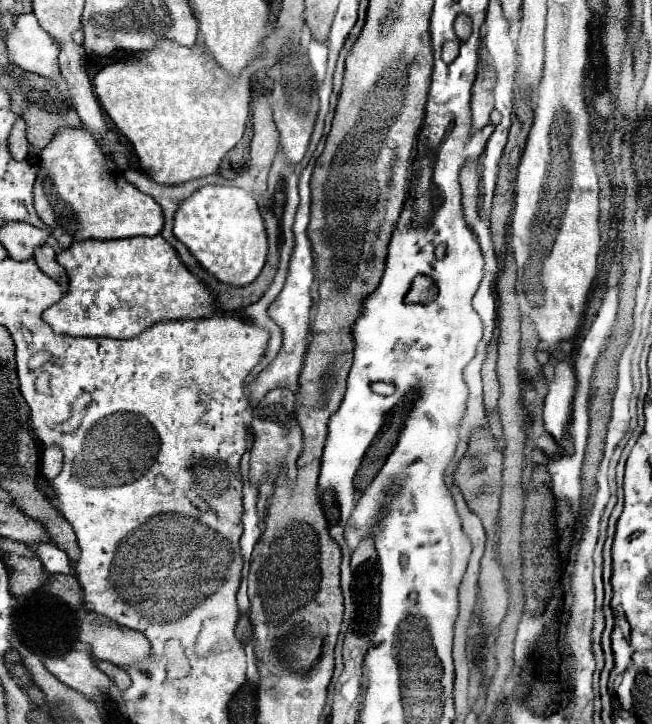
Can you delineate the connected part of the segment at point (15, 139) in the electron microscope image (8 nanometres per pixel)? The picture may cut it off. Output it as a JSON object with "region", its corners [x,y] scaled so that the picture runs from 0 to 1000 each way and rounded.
{"region":[[[29,164],[17,181],[17,189],[14,189],[14,206],[20,211],[20,217],[26,222],[35,222],[41,214],[44,214],[44,195],[41,195],[41,173],[35,164]]]}

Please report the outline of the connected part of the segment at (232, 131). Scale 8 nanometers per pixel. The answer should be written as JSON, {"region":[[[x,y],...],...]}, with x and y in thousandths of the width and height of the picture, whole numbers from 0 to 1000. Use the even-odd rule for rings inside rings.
{"region":[[[247,54],[235,70],[158,93],[143,109],[143,123],[158,153],[201,195],[219,236],[247,256],[271,256],[327,242],[336,233],[339,220],[370,195],[382,164],[385,104],[391,95],[400,95],[406,90],[416,90],[416,81],[388,87],[360,112],[330,87],[330,81],[324,81],[308,59],[299,65],[278,65],[265,57]]]}

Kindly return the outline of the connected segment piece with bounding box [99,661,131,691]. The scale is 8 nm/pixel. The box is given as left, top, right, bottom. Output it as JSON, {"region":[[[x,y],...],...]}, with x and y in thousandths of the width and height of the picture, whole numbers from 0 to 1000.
{"region":[[[152,913],[152,921],[155,921],[155,924],[176,941],[176,946],[179,946],[186,954],[192,954],[192,952],[201,946],[201,938],[198,938],[195,927],[186,924],[183,919],[176,919],[176,916],[164,916],[164,913]]]}

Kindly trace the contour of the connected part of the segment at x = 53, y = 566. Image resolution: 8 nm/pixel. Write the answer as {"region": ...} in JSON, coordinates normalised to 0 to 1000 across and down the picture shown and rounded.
{"region":[[[60,750],[60,753],[54,753],[54,761],[57,761],[63,778],[69,780],[72,791],[100,791],[100,794],[115,791],[112,778],[103,769],[103,764],[94,761],[90,756],[84,756],[81,750]]]}

